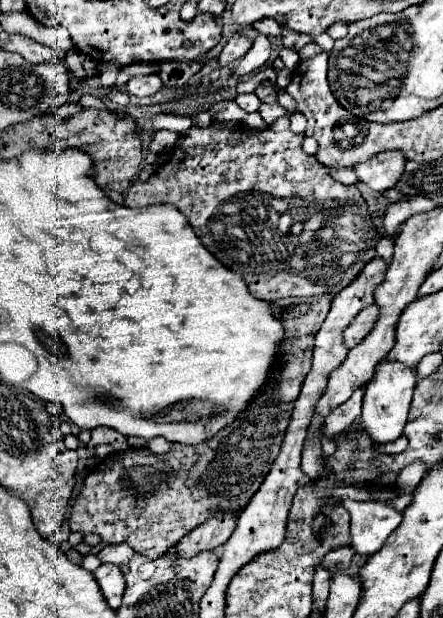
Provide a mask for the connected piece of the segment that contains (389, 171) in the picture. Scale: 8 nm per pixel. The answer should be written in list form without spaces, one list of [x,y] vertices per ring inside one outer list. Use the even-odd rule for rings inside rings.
[[[385,151],[385,153],[379,153],[377,157],[357,165],[353,169],[357,173],[357,177],[369,185],[373,191],[387,191],[387,189],[393,189],[403,171],[405,171],[405,163],[403,163],[403,153],[399,151]]]

